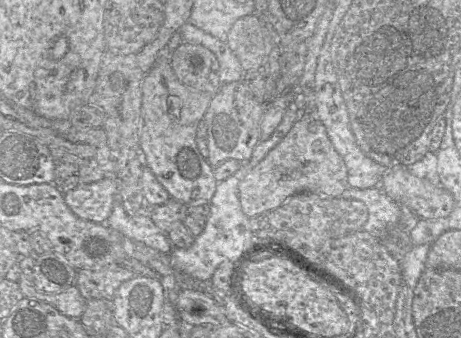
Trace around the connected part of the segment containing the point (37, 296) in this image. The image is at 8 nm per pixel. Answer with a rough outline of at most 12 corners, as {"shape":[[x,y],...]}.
{"shape":[[17,281],[25,298],[45,302],[79,320],[87,300],[75,287],[42,293]]}

